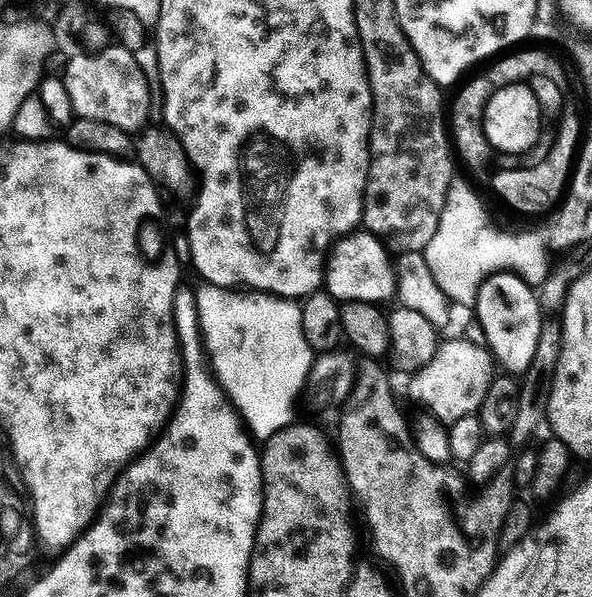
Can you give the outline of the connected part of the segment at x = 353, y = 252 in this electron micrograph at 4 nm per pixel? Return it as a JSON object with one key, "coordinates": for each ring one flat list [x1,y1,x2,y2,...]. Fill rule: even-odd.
{"coordinates":[[352,232,344,234,332,245,325,263,325,289,344,302,384,304,396,297,396,263,383,241,374,234]]}

